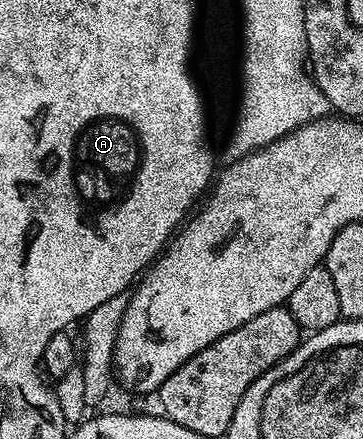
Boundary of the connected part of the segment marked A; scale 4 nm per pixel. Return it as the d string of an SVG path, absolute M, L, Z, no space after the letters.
M92 115L92 119L84 119L80 127L76 127L76 135L72 135L74 145L68 151L68 179L70 189L66 194L76 198L78 217L84 223L100 219L100 215L120 212L120 207L132 199L132 191L136 191L136 183L140 183L140 171L144 171L144 135L140 135L140 127L128 119L128 115Z

